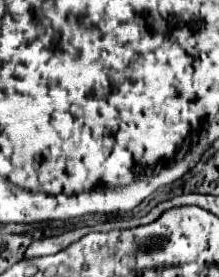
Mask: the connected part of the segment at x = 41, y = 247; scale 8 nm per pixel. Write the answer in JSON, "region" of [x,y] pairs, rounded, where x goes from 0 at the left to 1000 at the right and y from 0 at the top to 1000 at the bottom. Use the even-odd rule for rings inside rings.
{"region":[[[379,819],[379,827],[342,827],[342,834],[306,834],[288,848],[260,856],[205,856],[178,870],[151,870],[123,899],[114,899],[114,928],[187,928],[187,921],[242,921],[279,899],[297,899],[306,884],[324,884],[333,870],[370,863],[379,848],[397,848],[416,827]]]}

